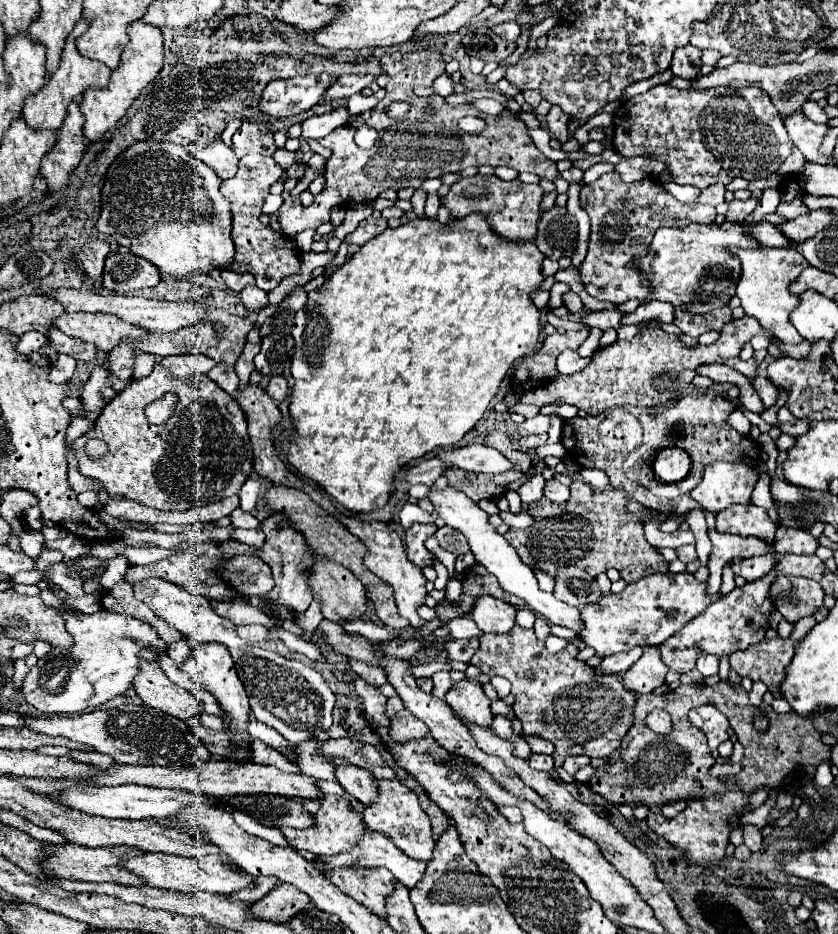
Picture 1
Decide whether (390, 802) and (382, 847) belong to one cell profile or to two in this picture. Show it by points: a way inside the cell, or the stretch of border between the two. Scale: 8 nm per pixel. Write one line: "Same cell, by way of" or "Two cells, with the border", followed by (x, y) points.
Two cells, with the border (367, 829), (380, 832), (380, 834), (389, 838), (408, 858), (427, 862)

